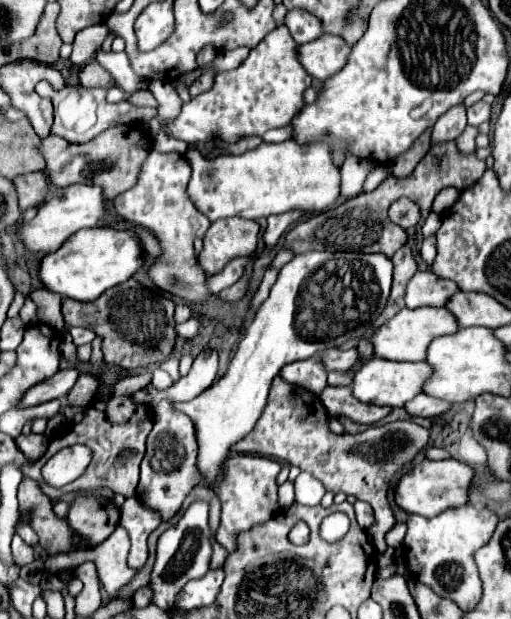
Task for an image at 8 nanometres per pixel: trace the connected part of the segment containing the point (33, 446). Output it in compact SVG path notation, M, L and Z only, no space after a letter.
M20 435L16 439L16 447L24 453L28 463L34 463L36 459L40 459L48 447L48 439L44 439L44 435Z

